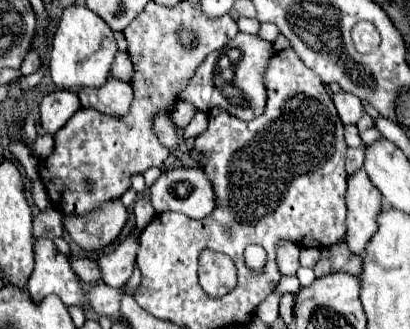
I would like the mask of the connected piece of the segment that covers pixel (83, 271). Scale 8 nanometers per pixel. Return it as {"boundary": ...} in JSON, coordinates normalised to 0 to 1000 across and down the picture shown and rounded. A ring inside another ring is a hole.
{"boundary":[[[171,781],[171,805],[176,805],[180,830],[205,860],[237,860],[249,848],[249,824],[239,818],[234,787],[185,787],[185,781]]]}

